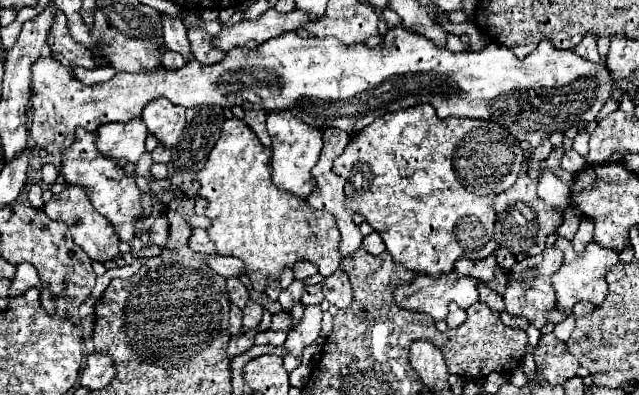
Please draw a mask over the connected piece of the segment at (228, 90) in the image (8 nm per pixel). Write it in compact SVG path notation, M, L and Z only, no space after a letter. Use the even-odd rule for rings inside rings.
M397 27L397 29L389 29L387 35L383 37L383 43L377 45L377 47L367 47L365 43L359 43L359 45L343 45L337 37L323 37L323 39L317 39L317 37L299 37L297 33L283 33L281 37L273 37L273 41L265 41L265 45L259 45L257 49L231 49L225 53L223 61L215 63L215 65L201 65L199 61L191 59L185 67L181 69L167 69L163 65L159 65L155 71L139 71L139 73L117 73L113 79L105 81L105 83L99 83L99 85L83 85L79 79L75 79L71 75L71 71L67 67L63 67L61 63L57 63L53 57L47 57L47 59L39 59L33 63L31 67L31 105L33 105L33 123L31 123L31 139L33 143L37 143L41 149L57 155L57 153L63 153L65 147L69 147L73 143L73 137L75 137L75 129L77 127L83 127L87 131L95 131L99 125L103 123L125 123L133 117L139 117L143 107L157 99L157 97L167 97L173 105L181 105L181 107L201 107L201 105L217 105L217 107L233 107L233 105L251 105L253 109L261 109L261 111L269 111L269 113L277 113L277 111L291 111L297 119L305 121L307 125L311 125L313 129L323 129L323 127L335 127L335 129L341 129L345 133L355 133L359 129L363 129L365 125L369 125L371 121L375 121L377 117L381 117L383 113L389 113L389 111L399 111L399 109L407 109L407 107L413 107L413 105L419 105L419 103L429 103L435 107L437 115L441 119L447 119L447 117L479 117L479 119L491 119L491 121L497 121L499 125L505 125L505 129L509 129L509 133L513 133L519 141L529 141L533 147L539 145L539 141L545 141L549 139L551 133L555 131L567 131L571 127L581 127L589 121L595 119L595 115L599 113L599 109L607 103L611 91L613 91L613 81L609 77L609 71L599 63L599 65L593 65L591 61L575 55L573 51L561 51L561 49L555 49L549 41L541 41L539 47L527 55L523 61L519 61L511 49L507 49L505 45L499 45L499 43L489 43L485 49L481 51L465 51L465 53L451 53L449 49L437 49L437 45L433 45L429 39L413 33L413 31L407 31L405 27Z

